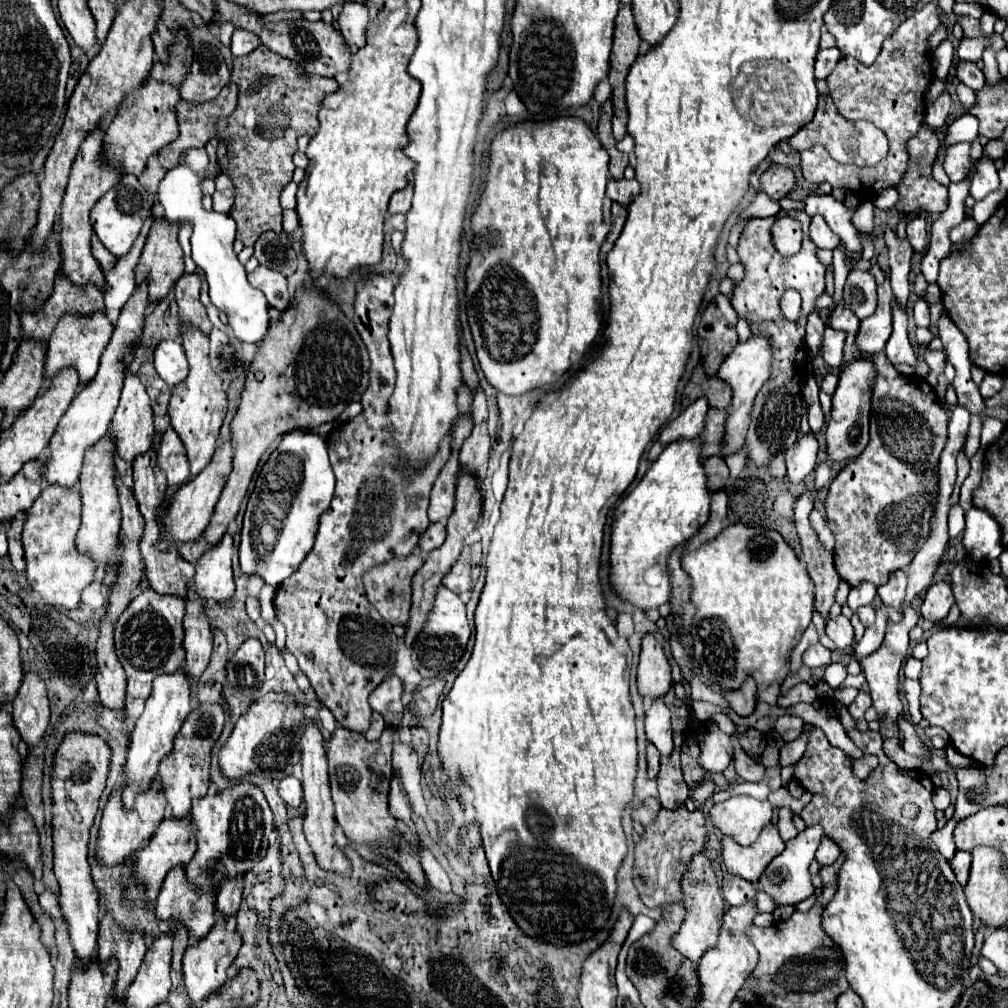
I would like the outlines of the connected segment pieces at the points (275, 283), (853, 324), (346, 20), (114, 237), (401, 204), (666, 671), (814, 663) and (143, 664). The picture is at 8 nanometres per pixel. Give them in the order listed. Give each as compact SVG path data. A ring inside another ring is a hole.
M259 265L251 275L249 275L249 283L263 291L263 295L267 297L269 307L283 311L289 305L289 293L287 293L287 279L281 273L275 273L273 269L267 269L263 265Z
M841 299L837 305L834 303L829 308L825 326L829 327L829 325L831 325L833 329L843 329L843 331L847 331L847 339L845 339L845 363L847 363L847 361L853 361L855 357L865 355L865 353L855 353L853 343L855 343L855 333L857 333L857 329L859 329L859 317L855 317L855 313L851 313L851 309L845 305L843 299Z
M345 3L337 21L347 45L361 49L365 45L365 29L369 23L367 7L363 3Z
M121 177L121 181L103 195L103 199L99 199L99 205L95 205L95 209L91 211L91 225L93 231L97 233L99 241L115 255L115 257L123 257L131 251L135 239L141 233L141 227L145 223L145 219L149 217L149 211L155 203L155 197L151 193L145 191L145 187L137 181L137 177Z
M411 183L405 189L393 193L389 201L389 213L407 213L409 207L411 207Z
M647 633L641 643L641 657L637 667L637 683L643 697L655 699L671 689L671 665L663 651L663 645L653 633Z
M813 645L803 653L803 663L807 667L827 667L831 663L831 651L823 645Z
M153 589L141 591L115 623L115 653L127 673L127 693L133 699L147 699L151 683L159 675L183 669L183 617L185 603L173 595L159 595Z

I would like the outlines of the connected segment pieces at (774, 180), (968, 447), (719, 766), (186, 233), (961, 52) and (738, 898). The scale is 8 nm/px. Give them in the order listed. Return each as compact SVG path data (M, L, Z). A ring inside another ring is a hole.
M771 165L761 177L761 189L775 201L789 195L797 185L797 175L789 165Z
M975 427L969 429L967 443L965 443L965 455L967 457L973 457L977 453L977 449L979 449L979 435L981 435L981 429L975 429Z
M711 729L701 747L701 765L707 773L721 773L733 761L731 737L719 729Z
M191 223L181 225L178 232L178 241L181 244L185 256L191 256L190 237L192 233Z
M963 39L959 49L957 49L957 55L961 61L971 61L971 63L977 63L981 59L981 53L983 53L983 41L967 41Z
M731 873L723 875L721 887L723 887L723 897L729 901L729 905L743 905L751 897L757 895L757 889L755 889L753 883L745 881L737 875L731 875Z

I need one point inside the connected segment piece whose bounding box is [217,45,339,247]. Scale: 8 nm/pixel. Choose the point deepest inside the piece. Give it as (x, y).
(277, 103)

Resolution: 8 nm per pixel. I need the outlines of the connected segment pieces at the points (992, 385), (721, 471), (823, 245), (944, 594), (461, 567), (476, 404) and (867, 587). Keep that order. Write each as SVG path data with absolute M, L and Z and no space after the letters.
M987 373L985 379L983 379L983 383L981 383L981 387L979 387L981 397L983 397L983 399L993 397L993 395L1001 389L1001 385L1003 385L1003 379L1001 379L1001 377L995 377L993 373Z
M715 455L715 457L709 457L705 461L705 465L707 465L707 473L709 473L709 489L711 489L711 493L723 489L727 485L727 481L729 481L729 467L727 467L725 459Z
M817 215L817 217L811 219L809 237L811 237L811 241L813 241L819 249L835 249L835 247L841 243L839 235L835 235L835 233L829 229L829 225L825 223L825 219L823 219L821 215Z
M937 581L927 589L925 601L921 605L921 615L933 623L947 617L949 609L955 605L955 595L949 581Z
M465 545L459 561L453 565L453 569L447 573L443 579L443 585L457 595L469 593L473 589L473 579L471 579L471 547Z
M481 387L477 389L475 401L473 401L473 421L479 423L479 425L483 421L487 421L487 403L485 403L485 393L483 393Z
M863 583L863 585L859 585L859 589L851 589L851 591L849 591L847 605L851 607L853 613L857 613L859 607L871 605L873 599L875 599L875 595L877 595L877 587L871 585L871 583Z

